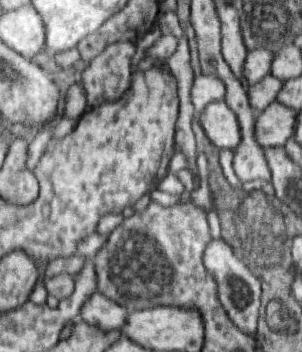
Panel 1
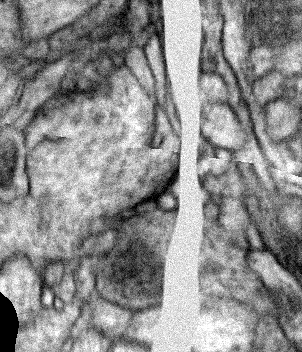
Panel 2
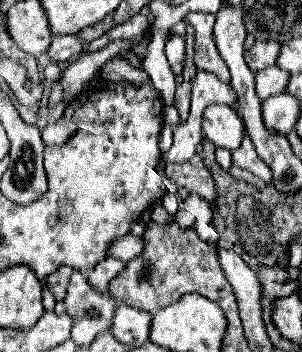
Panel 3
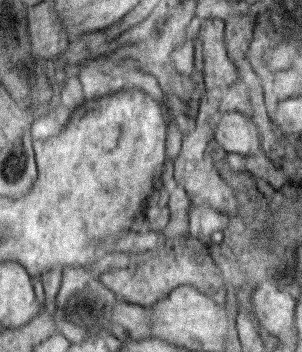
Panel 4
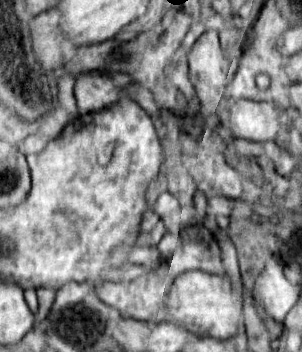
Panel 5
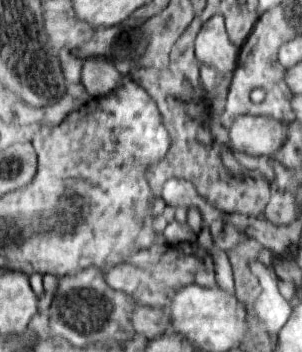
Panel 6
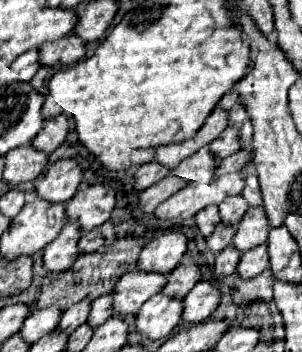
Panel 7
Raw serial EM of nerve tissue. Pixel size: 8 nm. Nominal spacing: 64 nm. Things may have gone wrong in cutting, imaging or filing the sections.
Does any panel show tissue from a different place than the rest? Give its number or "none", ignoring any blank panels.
7

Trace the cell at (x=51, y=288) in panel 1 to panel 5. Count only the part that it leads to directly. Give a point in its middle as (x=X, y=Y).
(x=78, y=323)

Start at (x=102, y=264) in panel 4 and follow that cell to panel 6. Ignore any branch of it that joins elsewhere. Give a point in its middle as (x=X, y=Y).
(x=149, y=258)

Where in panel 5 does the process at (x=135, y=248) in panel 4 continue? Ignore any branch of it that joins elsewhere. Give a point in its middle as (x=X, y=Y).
(x=146, y=257)

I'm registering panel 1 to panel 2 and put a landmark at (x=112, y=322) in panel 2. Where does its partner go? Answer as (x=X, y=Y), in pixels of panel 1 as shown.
(x=118, y=320)

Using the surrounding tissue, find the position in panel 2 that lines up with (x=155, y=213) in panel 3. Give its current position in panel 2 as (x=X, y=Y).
(x=149, y=210)

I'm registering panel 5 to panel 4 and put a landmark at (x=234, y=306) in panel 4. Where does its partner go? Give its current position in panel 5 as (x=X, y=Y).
(x=240, y=292)

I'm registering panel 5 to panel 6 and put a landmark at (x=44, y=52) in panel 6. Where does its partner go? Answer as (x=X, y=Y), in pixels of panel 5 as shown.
(x=38, y=66)

